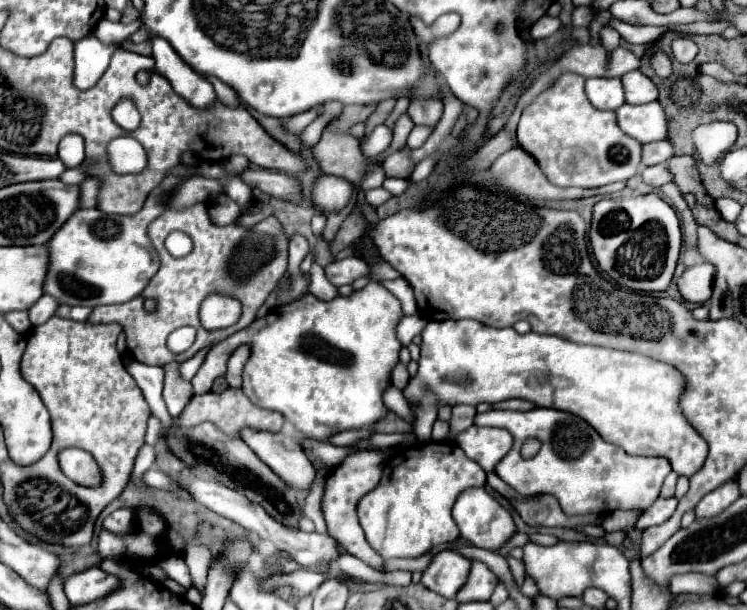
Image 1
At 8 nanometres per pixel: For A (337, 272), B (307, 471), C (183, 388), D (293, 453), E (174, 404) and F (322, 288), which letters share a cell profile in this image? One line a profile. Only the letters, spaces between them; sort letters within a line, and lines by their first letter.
A
B D
C E
F

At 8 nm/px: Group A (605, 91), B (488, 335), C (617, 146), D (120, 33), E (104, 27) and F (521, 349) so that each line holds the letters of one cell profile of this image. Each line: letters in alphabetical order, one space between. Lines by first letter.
A
B F
C
D E

